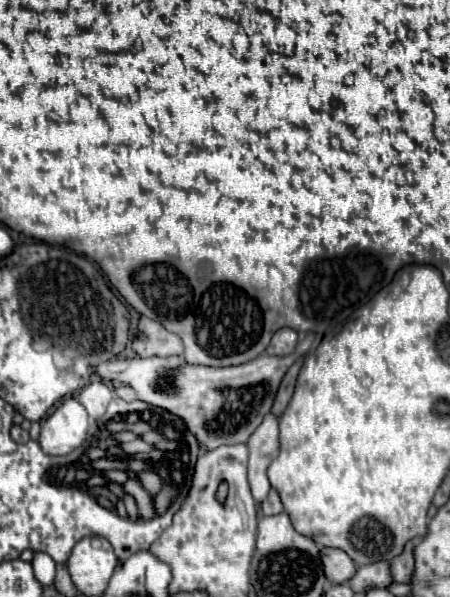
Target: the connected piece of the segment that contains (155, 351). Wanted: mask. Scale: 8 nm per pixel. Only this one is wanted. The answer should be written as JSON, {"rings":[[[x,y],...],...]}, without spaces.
{"rings":[[[140,317],[138,329],[142,337],[132,339],[132,351],[138,357],[170,357],[170,355],[182,355],[182,341],[178,335],[164,329],[160,323]]]}

